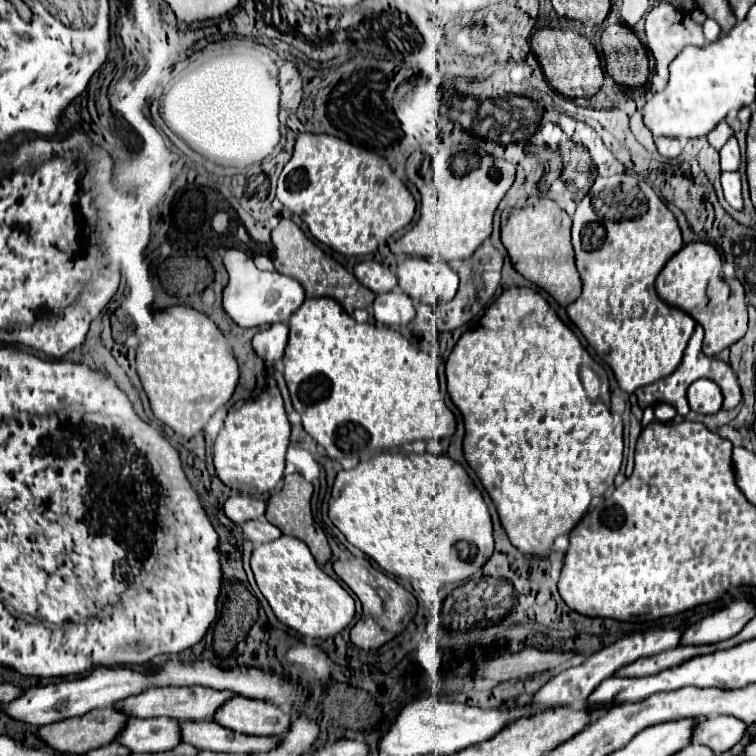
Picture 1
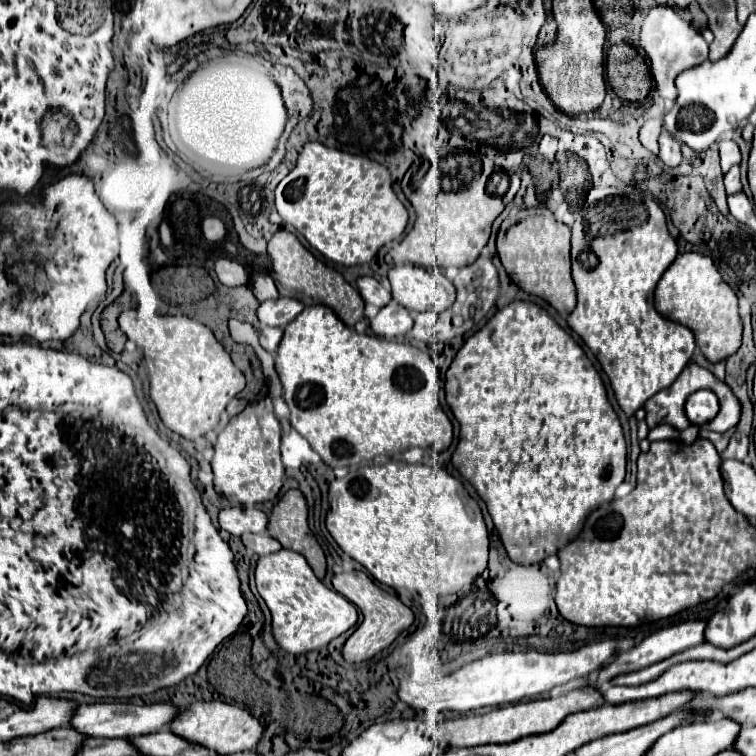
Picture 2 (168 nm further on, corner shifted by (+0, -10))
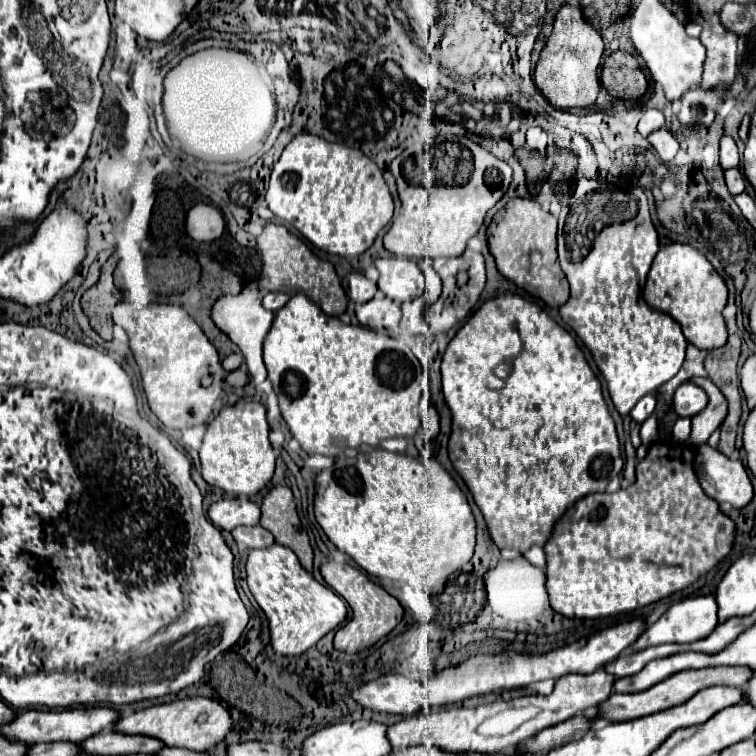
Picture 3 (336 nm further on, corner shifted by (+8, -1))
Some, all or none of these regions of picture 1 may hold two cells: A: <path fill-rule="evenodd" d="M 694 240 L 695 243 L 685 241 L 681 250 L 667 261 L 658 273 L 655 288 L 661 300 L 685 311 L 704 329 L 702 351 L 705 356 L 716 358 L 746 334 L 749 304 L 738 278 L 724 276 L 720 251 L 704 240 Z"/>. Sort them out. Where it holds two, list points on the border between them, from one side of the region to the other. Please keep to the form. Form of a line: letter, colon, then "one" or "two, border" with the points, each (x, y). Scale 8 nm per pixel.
A: one

